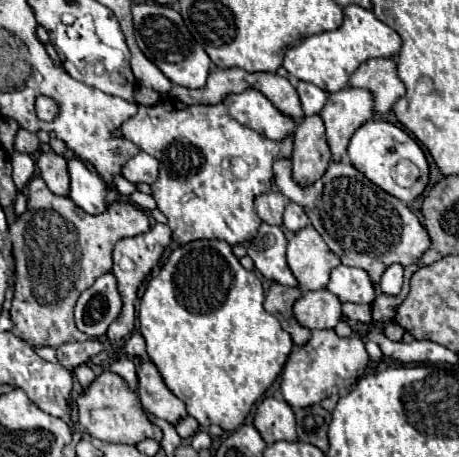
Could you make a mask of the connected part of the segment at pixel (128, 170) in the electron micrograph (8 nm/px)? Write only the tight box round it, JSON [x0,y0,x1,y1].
[121,152,159,184]

